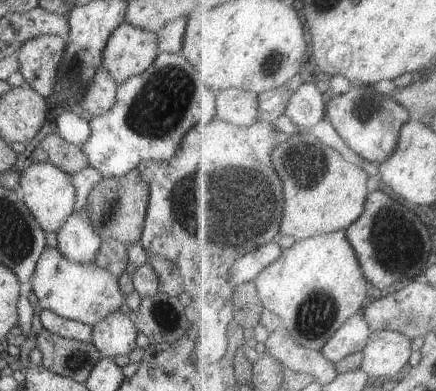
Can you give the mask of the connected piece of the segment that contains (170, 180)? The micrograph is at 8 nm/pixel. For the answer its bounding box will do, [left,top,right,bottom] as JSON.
[136,116,286,366]

